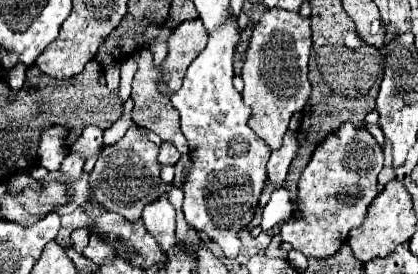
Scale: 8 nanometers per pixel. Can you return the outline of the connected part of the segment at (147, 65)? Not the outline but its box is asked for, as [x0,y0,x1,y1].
[133,18,207,154]

